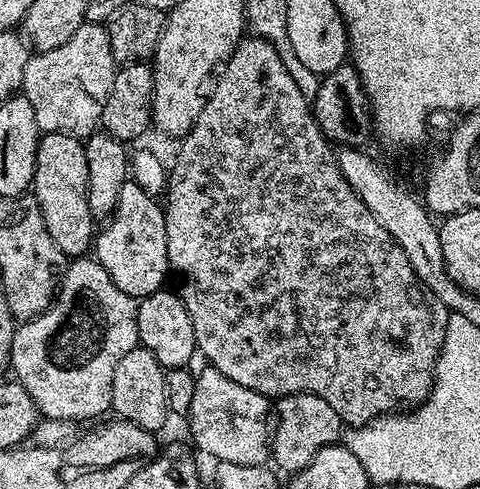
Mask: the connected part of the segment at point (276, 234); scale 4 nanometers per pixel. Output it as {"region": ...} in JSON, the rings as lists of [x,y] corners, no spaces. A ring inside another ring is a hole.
{"region":[[[247,35],[237,43],[210,86],[201,115],[197,115],[197,123],[178,145],[179,154],[176,155],[175,162],[170,162],[165,188],[167,201],[165,200],[163,214],[167,263],[173,274],[173,281],[175,277],[179,284],[177,292],[185,303],[185,311],[189,311],[189,319],[193,319],[195,348],[207,360],[204,362],[210,368],[221,371],[221,375],[233,379],[233,383],[241,383],[241,387],[249,387],[249,391],[257,391],[268,399],[288,397],[294,393],[317,395],[325,399],[325,403],[329,403],[333,411],[337,411],[347,427],[364,425],[378,417],[385,417],[396,411],[411,411],[422,405],[431,394],[435,382],[435,364],[445,343],[449,311],[445,303],[441,303],[441,299],[433,295],[433,291],[423,286],[409,259],[405,259],[405,251],[401,251],[393,235],[389,235],[389,231],[379,225],[373,211],[369,211],[369,207],[361,203],[357,191],[353,191],[345,175],[341,175],[336,154],[315,122],[312,106],[301,95],[293,76],[286,71],[280,55],[270,42],[261,37]]]}

